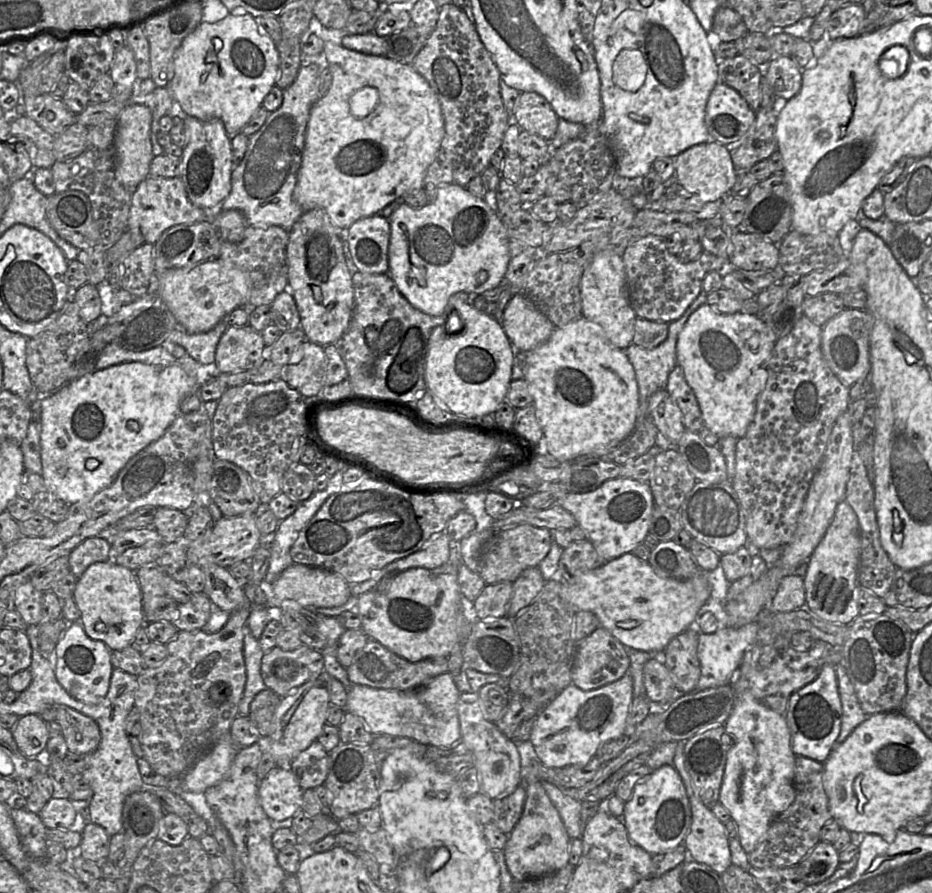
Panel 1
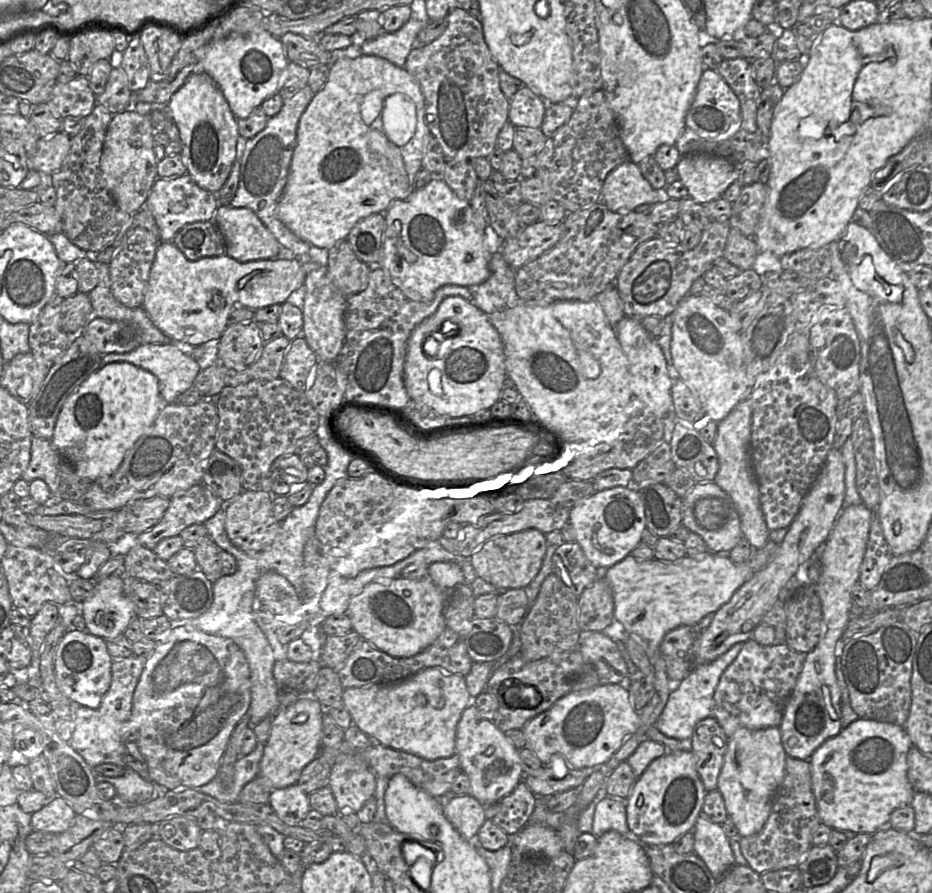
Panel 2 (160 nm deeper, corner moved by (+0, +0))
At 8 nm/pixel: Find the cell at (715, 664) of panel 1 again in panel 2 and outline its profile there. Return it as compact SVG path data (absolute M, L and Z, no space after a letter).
M738 642L715 660L695 664L680 685L670 692L667 703L653 726L667 737L678 740L691 739L695 725L704 718L712 716L714 692L720 677L725 669L736 659L743 645L743 642Z

